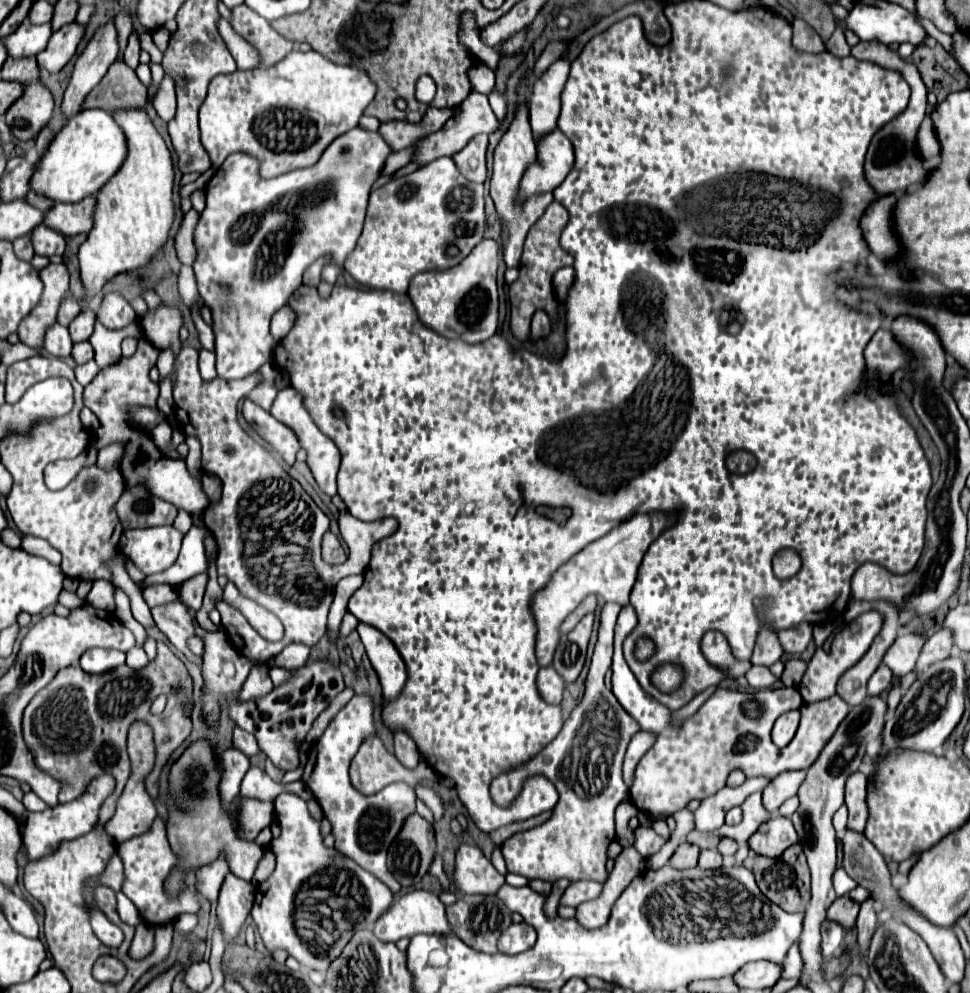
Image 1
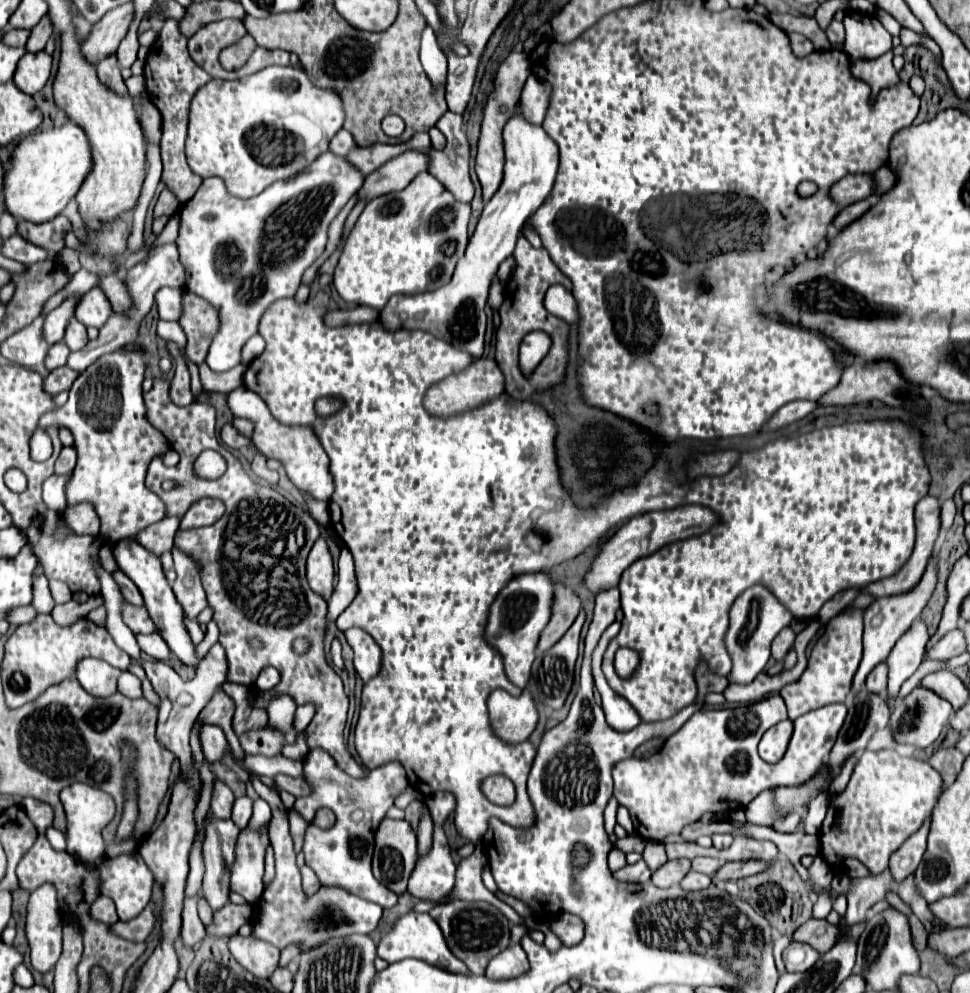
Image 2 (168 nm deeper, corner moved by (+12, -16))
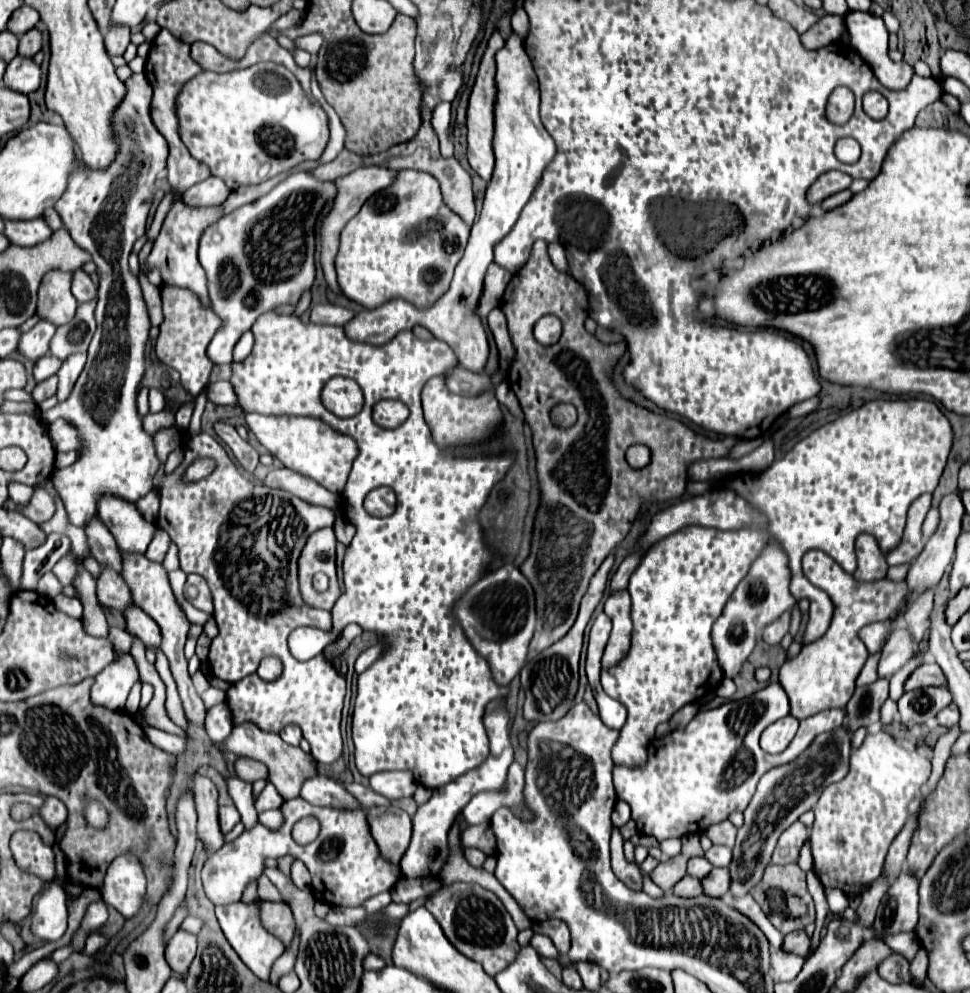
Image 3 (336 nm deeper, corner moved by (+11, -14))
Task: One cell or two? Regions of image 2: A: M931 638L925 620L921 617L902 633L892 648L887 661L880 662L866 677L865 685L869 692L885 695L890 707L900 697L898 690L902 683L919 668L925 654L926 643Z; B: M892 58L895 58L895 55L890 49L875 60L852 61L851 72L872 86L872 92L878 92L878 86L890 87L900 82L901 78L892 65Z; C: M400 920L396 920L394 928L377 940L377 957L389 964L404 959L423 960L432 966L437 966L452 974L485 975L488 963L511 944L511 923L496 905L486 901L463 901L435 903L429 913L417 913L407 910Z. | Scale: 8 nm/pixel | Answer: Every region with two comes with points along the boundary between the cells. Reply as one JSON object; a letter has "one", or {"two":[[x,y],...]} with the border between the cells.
{"A":{"two":[[887,661],[888,672],[884,690],[885,694]]},"B":"one","C":{"two":[[429,912],[429,915],[441,931],[447,947],[467,967],[469,972]]}}

